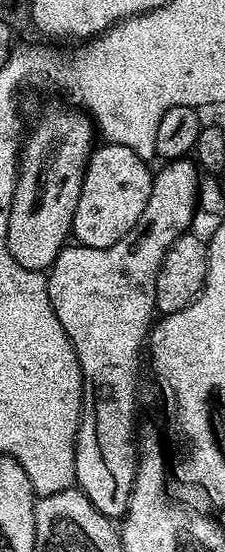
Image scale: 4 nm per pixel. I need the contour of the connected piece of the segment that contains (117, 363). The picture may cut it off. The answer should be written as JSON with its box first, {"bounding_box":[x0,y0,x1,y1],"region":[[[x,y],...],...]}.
{"bounding_box":[46,159,200,519],"region":[[[180,159],[178,161],[169,161],[162,166],[164,169],[160,173],[156,172],[151,179],[151,194],[149,195],[149,203],[145,203],[145,211],[141,211],[141,219],[137,219],[137,223],[133,227],[133,231],[129,231],[129,235],[125,235],[121,239],[117,239],[117,243],[113,243],[113,247],[105,247],[98,249],[97,247],[85,247],[78,243],[68,244],[57,255],[57,259],[50,267],[46,274],[47,290],[49,291],[49,303],[53,303],[53,311],[57,315],[57,319],[61,323],[61,327],[65,327],[65,335],[69,335],[71,345],[75,349],[75,354],[79,360],[79,366],[83,372],[83,416],[79,418],[79,434],[75,437],[75,485],[89,499],[89,503],[93,503],[93,507],[97,511],[101,511],[101,515],[112,519],[122,518],[123,513],[129,507],[129,497],[133,491],[133,483],[135,482],[135,467],[137,464],[137,429],[135,433],[135,404],[139,401],[139,352],[144,352],[145,342],[148,340],[149,334],[153,328],[153,318],[156,316],[155,308],[155,284],[157,283],[157,271],[161,271],[165,255],[169,251],[169,247],[173,247],[173,243],[178,237],[188,232],[192,228],[192,221],[197,212],[199,204],[199,175],[200,170],[197,168],[196,162],[191,159]]]}

